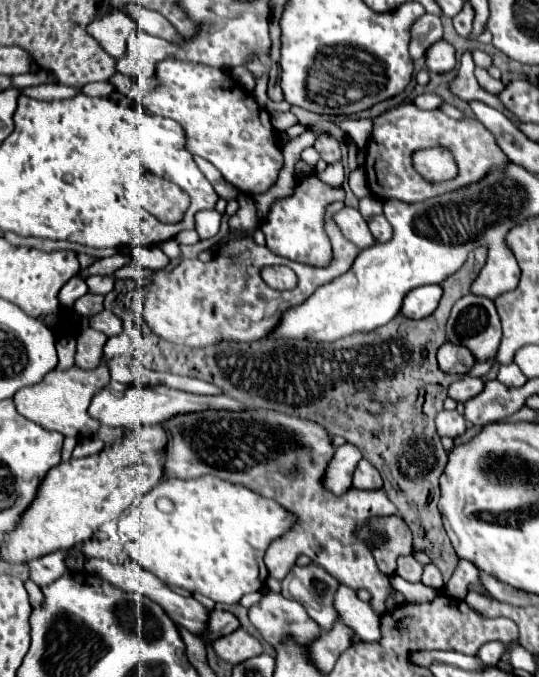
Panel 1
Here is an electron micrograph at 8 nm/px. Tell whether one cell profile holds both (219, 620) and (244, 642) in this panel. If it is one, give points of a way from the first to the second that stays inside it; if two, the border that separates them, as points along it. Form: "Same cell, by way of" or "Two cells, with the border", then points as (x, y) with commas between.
Two cells, with the border (212, 643), (216, 639), (218, 639), (218, 637), (222, 637), (222, 635), (229, 635), (230, 633), (233, 633), (234, 631), (237, 631), (240, 628)

